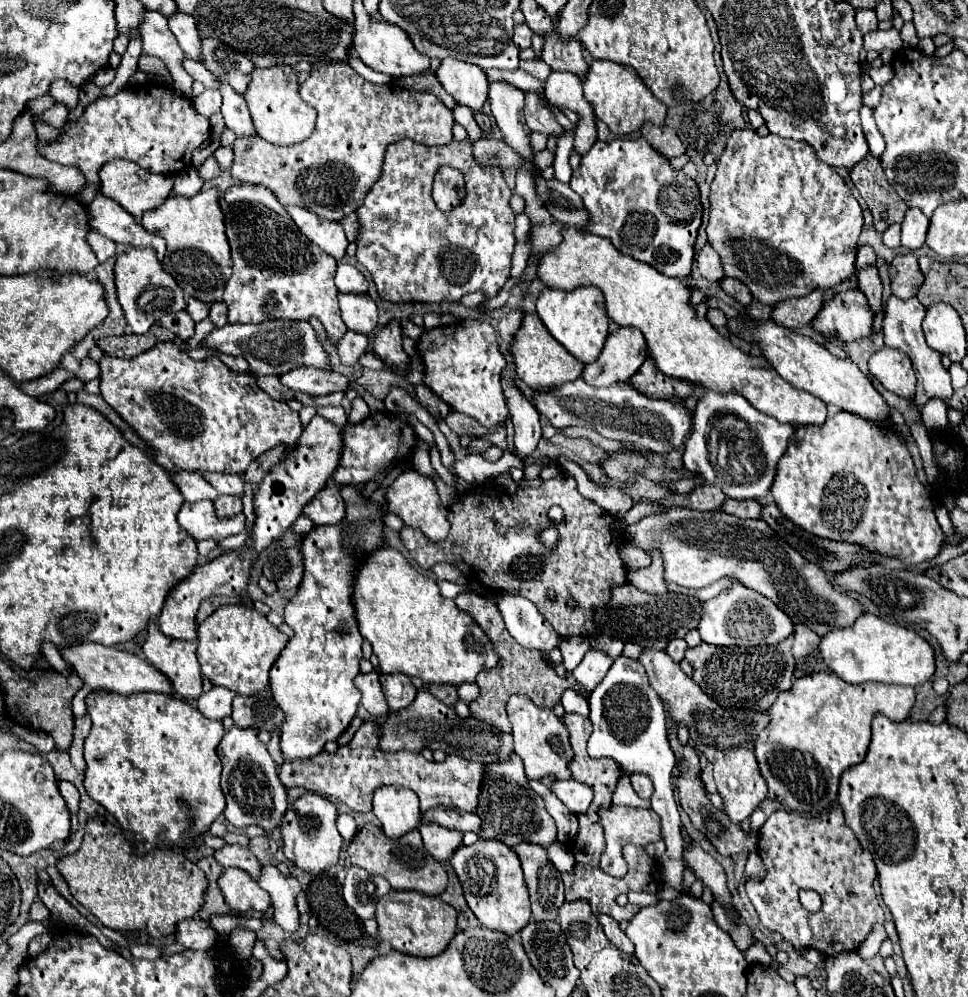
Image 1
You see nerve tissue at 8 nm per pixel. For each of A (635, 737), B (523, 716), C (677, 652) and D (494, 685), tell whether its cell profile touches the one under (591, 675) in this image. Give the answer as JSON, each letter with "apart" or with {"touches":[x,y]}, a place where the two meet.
{"A":{"touches":[602,679]},"B":"apart","C":"apart","D":{"touches":[579,684]}}

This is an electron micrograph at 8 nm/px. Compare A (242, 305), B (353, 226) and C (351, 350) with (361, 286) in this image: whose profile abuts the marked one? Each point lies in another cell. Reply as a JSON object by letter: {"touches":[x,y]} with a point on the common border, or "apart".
{"A":{"touches":[334,278]},"B":"apart","C":"apart"}

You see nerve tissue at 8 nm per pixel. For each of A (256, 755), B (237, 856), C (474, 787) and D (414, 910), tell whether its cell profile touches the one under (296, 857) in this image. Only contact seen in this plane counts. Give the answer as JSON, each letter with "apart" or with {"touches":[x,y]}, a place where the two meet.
{"A":{"touches":[283,814]},"B":"apart","C":{"touches":[323,795]},"D":"apart"}

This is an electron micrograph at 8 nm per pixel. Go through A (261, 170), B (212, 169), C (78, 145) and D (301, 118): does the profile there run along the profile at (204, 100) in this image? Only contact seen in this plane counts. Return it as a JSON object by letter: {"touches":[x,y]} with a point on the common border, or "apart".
{"A":"apart","B":"apart","C":{"touches":[197,111]},"D":"apart"}

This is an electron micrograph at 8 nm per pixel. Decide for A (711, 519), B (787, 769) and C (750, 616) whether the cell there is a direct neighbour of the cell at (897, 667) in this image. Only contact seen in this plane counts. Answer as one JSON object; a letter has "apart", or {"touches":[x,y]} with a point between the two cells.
{"A":{"touches":[843,626]},"B":{"touches":[870,681]},"C":"apart"}

